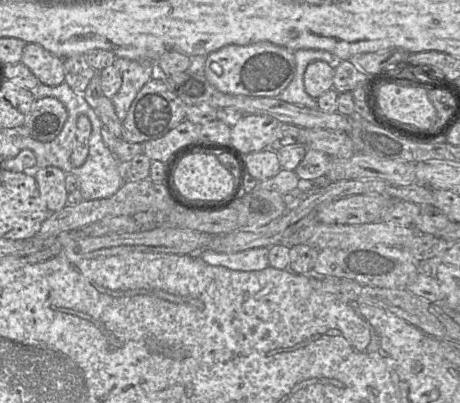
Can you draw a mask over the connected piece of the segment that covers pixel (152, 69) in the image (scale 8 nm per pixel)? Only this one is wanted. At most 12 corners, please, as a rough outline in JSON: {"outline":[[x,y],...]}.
{"outline":[[118,58],[112,99],[122,121],[140,89],[163,78],[157,62]]}

